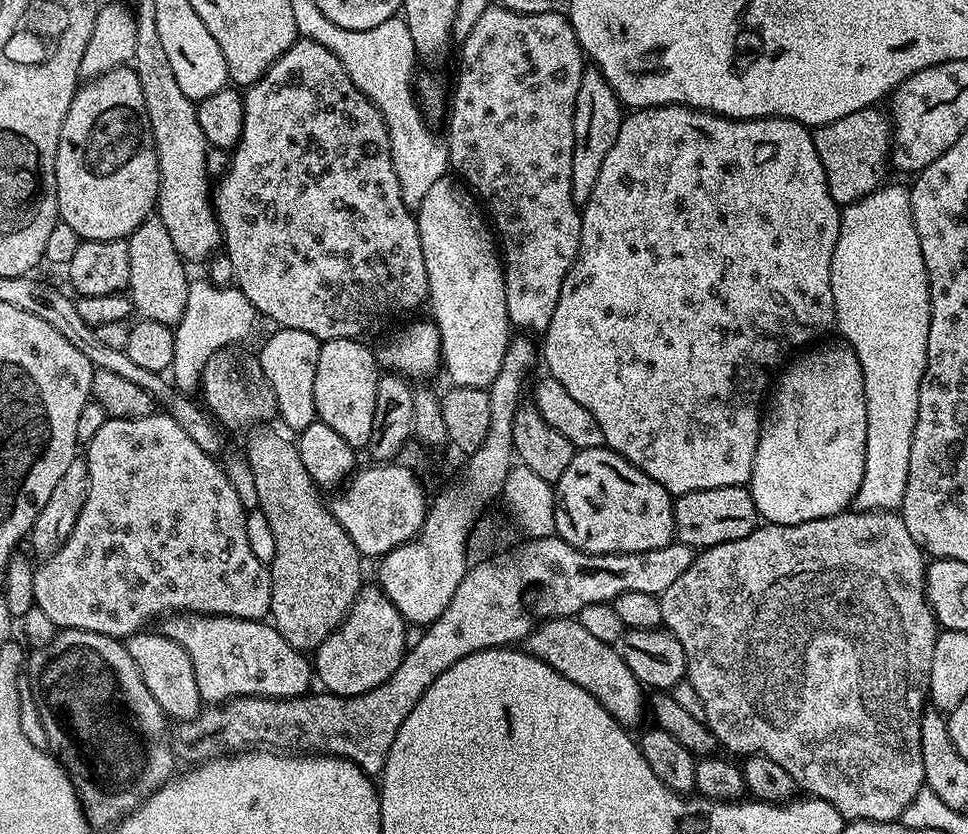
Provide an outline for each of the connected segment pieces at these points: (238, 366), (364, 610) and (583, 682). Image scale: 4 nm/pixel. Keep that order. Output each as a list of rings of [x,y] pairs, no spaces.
[[[228,344],[215,352],[210,357],[210,362],[206,362],[204,372],[200,376],[199,391],[204,392],[202,404],[208,416],[221,429],[251,430],[277,419],[274,390],[270,382],[266,382],[266,374],[260,365],[259,355],[252,353],[251,356],[244,346]]]
[[[378,586],[361,587],[346,619],[314,649],[314,676],[320,684],[319,687],[334,696],[361,696],[374,690],[374,686],[382,686],[382,682],[386,682],[386,678],[390,678],[390,674],[398,670],[404,657],[406,645],[409,643],[404,628],[406,629],[406,621],[398,614],[398,610],[386,598],[381,588]]]
[[[579,619],[543,621],[540,627],[528,635],[526,651],[558,670],[558,674],[574,682],[574,686],[580,686],[592,694],[619,724],[631,726],[643,718],[644,712],[646,716],[646,692],[640,681],[634,678],[630,666],[622,662],[619,651],[613,645],[598,642],[598,638],[592,637],[581,626]]]

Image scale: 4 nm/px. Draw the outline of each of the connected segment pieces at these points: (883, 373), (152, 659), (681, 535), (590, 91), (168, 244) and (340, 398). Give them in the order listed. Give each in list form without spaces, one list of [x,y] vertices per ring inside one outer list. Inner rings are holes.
[[[882,186],[866,198],[850,204],[841,211],[838,246],[834,246],[834,258],[830,262],[830,286],[834,290],[835,327],[840,328],[843,343],[854,350],[862,366],[862,378],[866,390],[866,470],[862,486],[858,486],[854,504],[861,512],[896,512],[902,506],[906,494],[906,478],[910,474],[910,442],[914,442],[914,426],[918,422],[918,394],[928,361],[928,339],[930,338],[930,290],[926,262],[922,258],[922,246],[918,242],[918,230],[914,230],[914,214],[910,210],[909,189]]]
[[[159,632],[150,633],[136,633],[129,637],[125,648],[134,658],[146,688],[150,690],[165,715],[178,722],[195,719],[202,710],[202,701],[189,655],[173,639],[168,639]]]
[[[718,486],[714,490],[694,490],[675,497],[675,539],[693,550],[713,548],[738,538],[746,538],[758,527],[758,517],[751,491],[744,486]]]
[[[585,67],[574,106],[574,150],[570,162],[572,200],[576,205],[582,206],[590,198],[594,182],[598,182],[598,173],[602,171],[602,162],[606,154],[610,154],[614,138],[618,138],[621,119],[622,105],[614,90],[595,67]]]
[[[156,214],[145,218],[126,239],[130,254],[130,278],[126,295],[132,300],[135,315],[140,320],[176,325],[186,310],[186,294],[190,283],[190,275],[184,269],[184,257],[174,248],[166,227]]]
[[[334,338],[323,341],[318,354],[318,370],[314,374],[314,406],[316,419],[321,420],[342,442],[357,450],[367,449],[372,442],[374,426],[374,398],[378,398],[378,382],[382,372],[378,367],[378,356],[364,345],[363,339]]]

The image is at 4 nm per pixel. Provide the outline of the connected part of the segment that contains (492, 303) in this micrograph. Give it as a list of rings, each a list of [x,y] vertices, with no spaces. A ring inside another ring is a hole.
[[[451,179],[434,182],[434,186],[430,186],[426,198],[422,198],[415,213],[422,242],[422,258],[428,275],[428,300],[430,305],[432,304],[430,316],[440,335],[442,368],[443,371],[448,371],[451,383],[458,388],[487,390],[494,378],[498,378],[498,370],[502,368],[502,358],[506,356],[506,346],[510,339],[504,270],[501,257],[498,255],[497,241],[477,201],[455,179]]]

